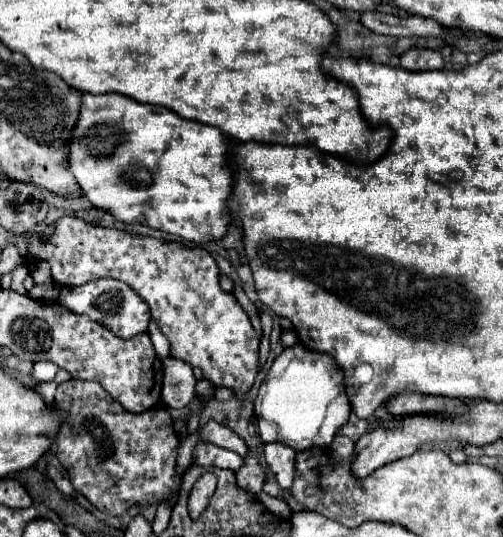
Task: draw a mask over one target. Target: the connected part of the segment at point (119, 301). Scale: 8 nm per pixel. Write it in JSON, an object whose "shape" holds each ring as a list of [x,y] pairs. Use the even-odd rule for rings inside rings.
{"shape":[[[97,279],[81,287],[63,287],[59,295],[59,303],[71,309],[73,313],[81,313],[81,315],[85,313],[97,323],[107,325],[115,335],[123,339],[131,339],[133,335],[147,331],[151,319],[149,305],[139,295],[135,295],[135,291],[127,283],[117,279]]]}

